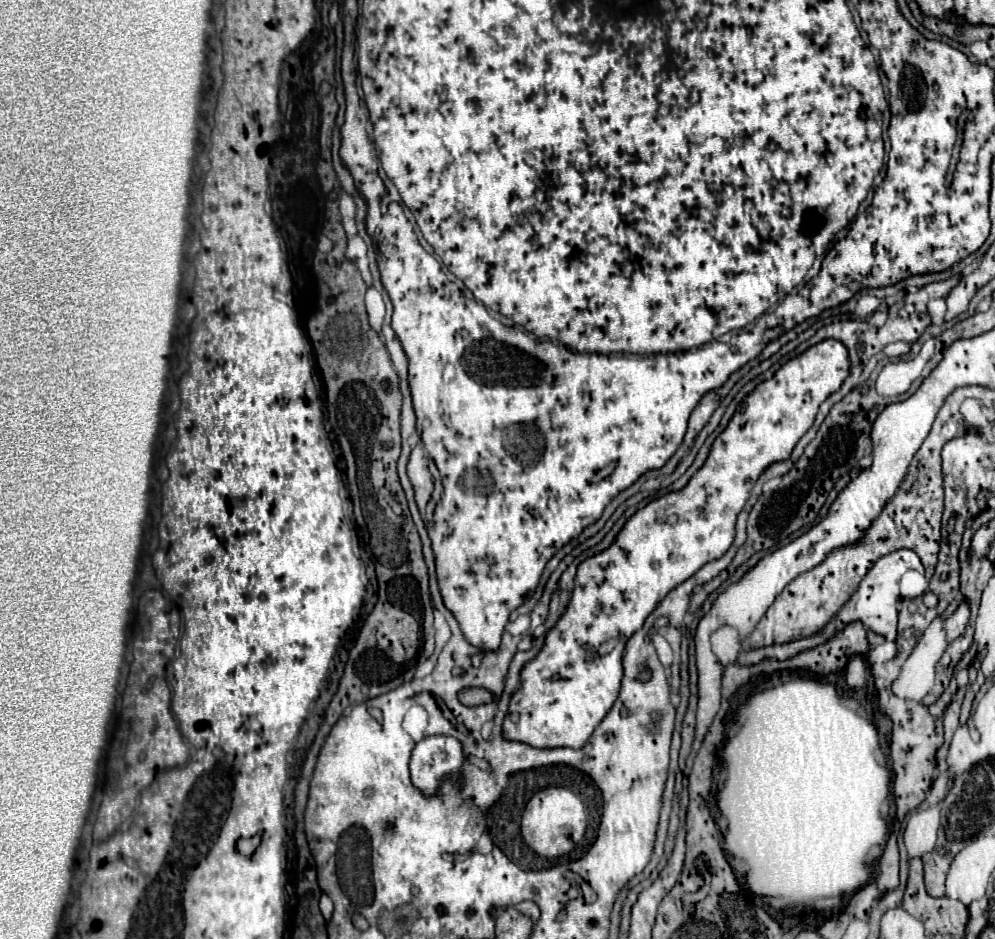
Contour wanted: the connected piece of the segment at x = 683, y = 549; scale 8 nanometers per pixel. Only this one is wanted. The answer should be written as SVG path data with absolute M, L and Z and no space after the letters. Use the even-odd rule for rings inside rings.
M834 338L822 340L820 344L810 346L806 352L786 362L774 374L774 378L760 382L744 398L726 430L714 440L704 466L682 490L656 498L638 510L626 520L624 528L608 550L584 560L578 566L572 598L564 616L546 634L540 654L522 670L522 688L512 696L510 710L504 718L504 738L518 740L534 748L582 748L588 742L594 728L610 712L620 692L620 680L624 676L622 654L626 642L642 628L648 614L674 586L694 576L704 564L718 560L730 548L734 540L736 516L750 498L754 482L772 462L790 458L796 442L812 426L818 406L840 388L848 376L848 368L848 350Z

